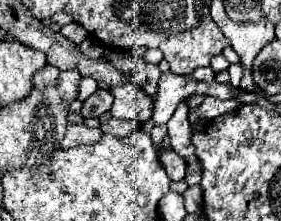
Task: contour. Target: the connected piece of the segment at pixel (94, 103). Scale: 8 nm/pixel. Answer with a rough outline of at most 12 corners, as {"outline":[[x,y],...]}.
{"outline":[[98,88],[82,104],[84,118],[100,118],[112,106],[112,92]]}

